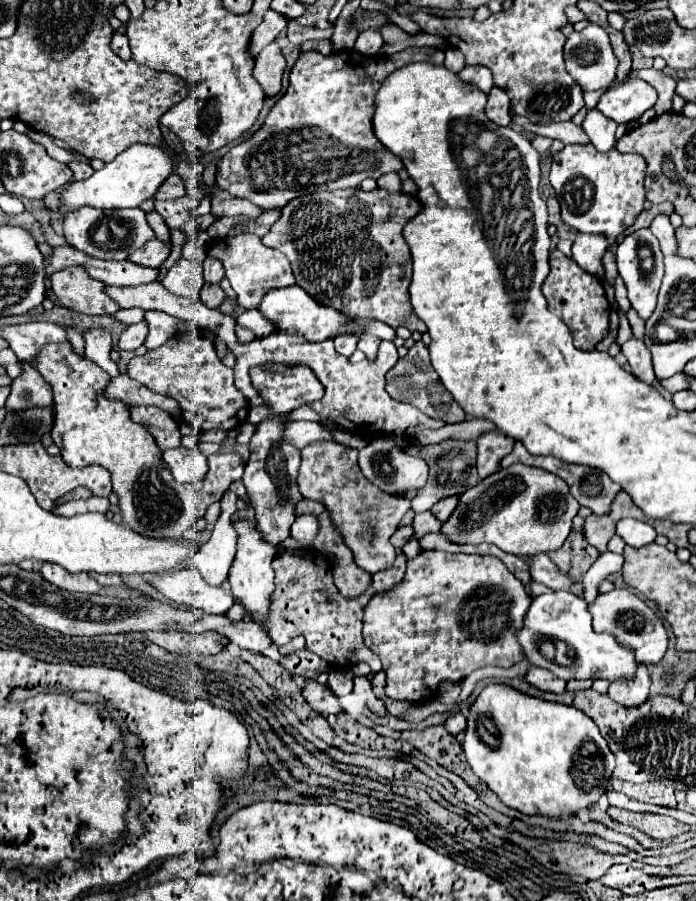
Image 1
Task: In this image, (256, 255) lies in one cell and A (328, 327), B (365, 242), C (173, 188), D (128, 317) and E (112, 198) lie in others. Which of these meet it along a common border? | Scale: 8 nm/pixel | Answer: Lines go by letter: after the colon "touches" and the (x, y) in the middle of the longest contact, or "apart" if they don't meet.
A: touches (271, 290)
B: touches (284, 254)
C: apart
D: apart
E: apart

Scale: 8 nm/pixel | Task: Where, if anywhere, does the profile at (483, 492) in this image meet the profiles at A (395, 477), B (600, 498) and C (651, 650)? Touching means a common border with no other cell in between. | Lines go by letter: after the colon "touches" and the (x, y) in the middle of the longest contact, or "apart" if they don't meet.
A: apart
B: touches (548, 472)
C: apart

